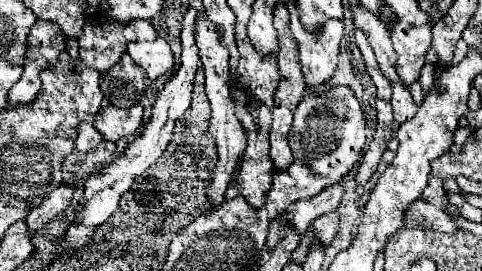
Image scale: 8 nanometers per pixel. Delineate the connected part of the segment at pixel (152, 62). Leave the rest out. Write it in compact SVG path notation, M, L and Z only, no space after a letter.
M164 39L132 43L130 47L126 47L126 51L146 71L150 79L166 75L174 67L174 55L170 51L170 45Z

